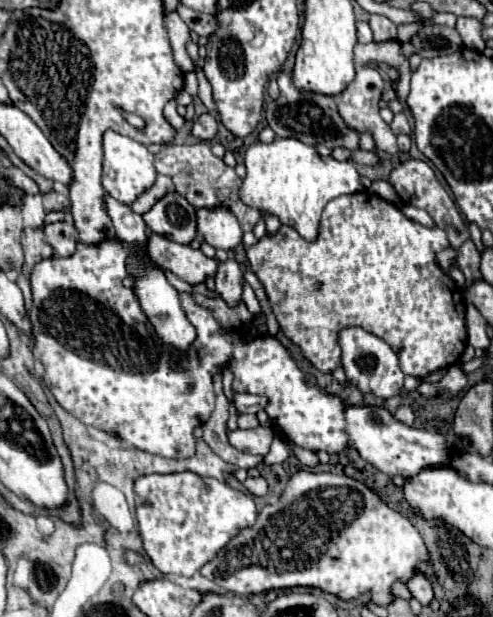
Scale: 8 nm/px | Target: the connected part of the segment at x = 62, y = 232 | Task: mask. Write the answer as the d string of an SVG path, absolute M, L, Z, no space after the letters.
M67 221L63 223L51 223L43 227L45 233L45 243L53 247L55 255L61 257L69 257L75 251L75 235L73 235L73 225L69 225Z

